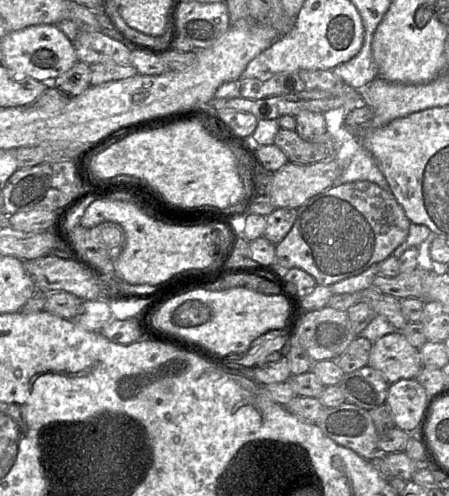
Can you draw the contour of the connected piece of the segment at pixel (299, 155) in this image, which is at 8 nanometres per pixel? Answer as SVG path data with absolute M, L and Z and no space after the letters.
M279 128L274 144L286 155L289 162L300 165L334 160L336 156L335 144L327 130L318 141L307 142L295 130Z

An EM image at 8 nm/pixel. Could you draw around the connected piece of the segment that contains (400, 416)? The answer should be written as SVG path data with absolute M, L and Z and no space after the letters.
M416 378L400 379L390 384L386 403L393 412L394 425L415 433L427 395Z

